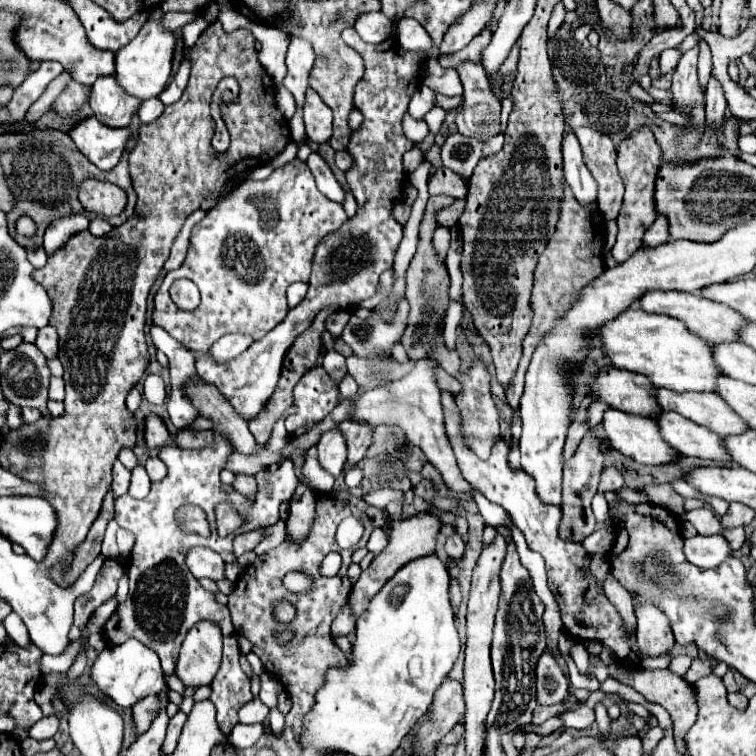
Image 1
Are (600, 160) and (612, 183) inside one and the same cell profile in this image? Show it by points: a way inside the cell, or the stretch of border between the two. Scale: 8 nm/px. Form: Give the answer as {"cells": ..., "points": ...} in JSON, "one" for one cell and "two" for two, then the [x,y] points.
{"cells":"one","points":[[608,171]]}

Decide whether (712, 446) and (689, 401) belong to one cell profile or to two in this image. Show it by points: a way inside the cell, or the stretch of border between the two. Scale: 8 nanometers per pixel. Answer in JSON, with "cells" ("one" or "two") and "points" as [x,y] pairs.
{"cells":"two","points":[[661,410],[678,412],[684,418],[709,428],[721,437]]}

